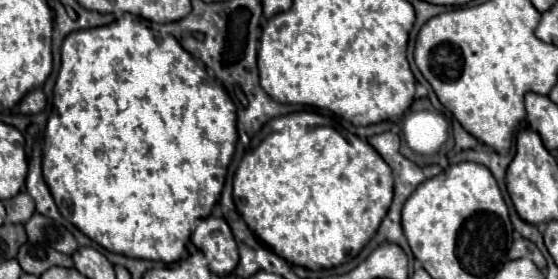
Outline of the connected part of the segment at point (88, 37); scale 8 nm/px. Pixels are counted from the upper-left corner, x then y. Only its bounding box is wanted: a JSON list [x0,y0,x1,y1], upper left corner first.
[43,19,237,263]

